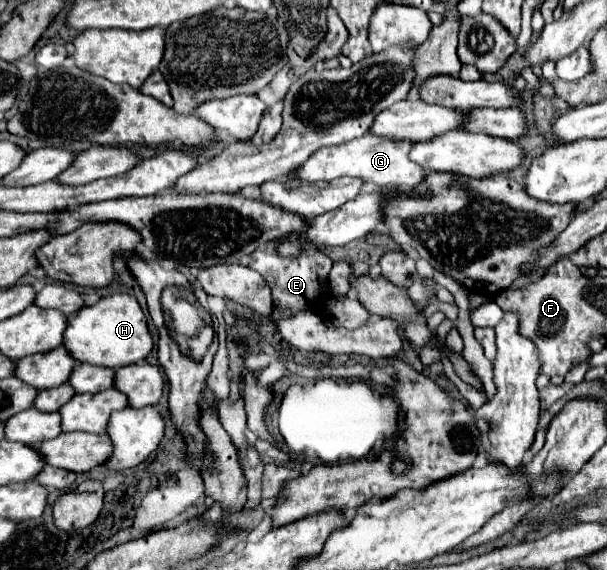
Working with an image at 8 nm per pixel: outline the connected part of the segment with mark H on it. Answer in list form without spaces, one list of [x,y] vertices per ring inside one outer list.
[[[114,293],[100,299],[92,307],[82,307],[78,315],[68,321],[64,345],[70,355],[80,363],[116,369],[144,361],[150,355],[154,341],[148,329],[148,319],[140,309],[136,297],[128,293]]]

